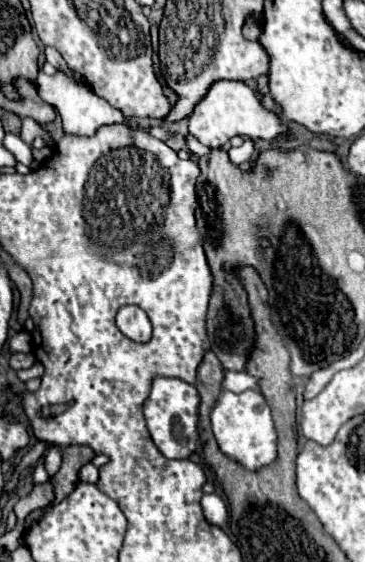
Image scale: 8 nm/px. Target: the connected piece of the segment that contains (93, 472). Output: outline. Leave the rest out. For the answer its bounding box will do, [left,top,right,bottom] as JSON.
[79,463,99,483]

